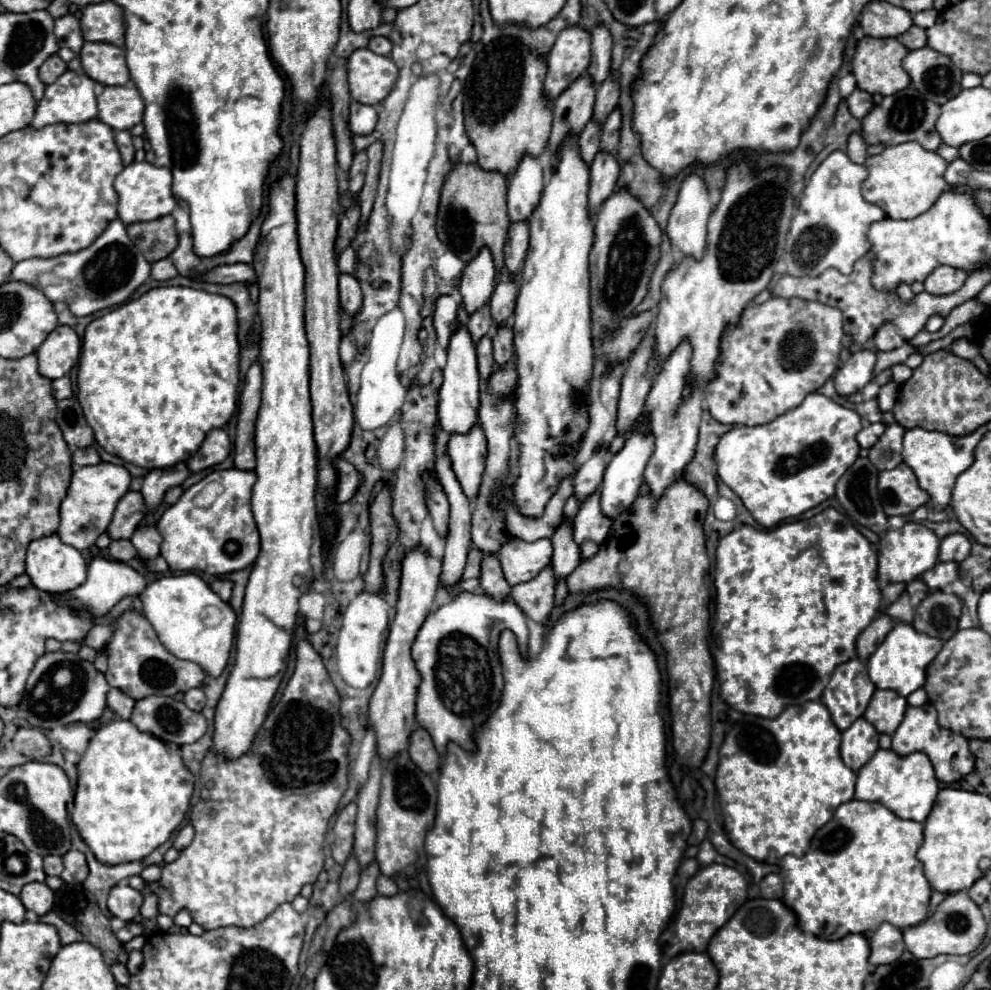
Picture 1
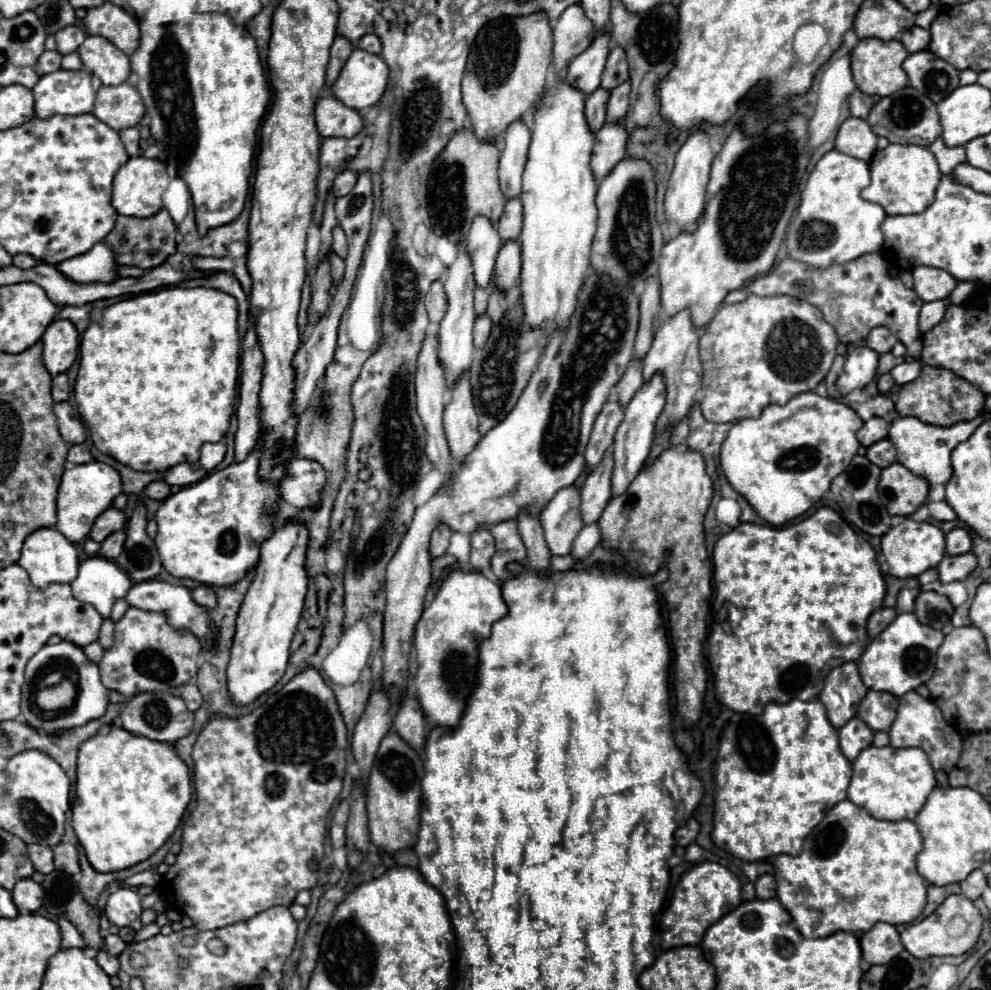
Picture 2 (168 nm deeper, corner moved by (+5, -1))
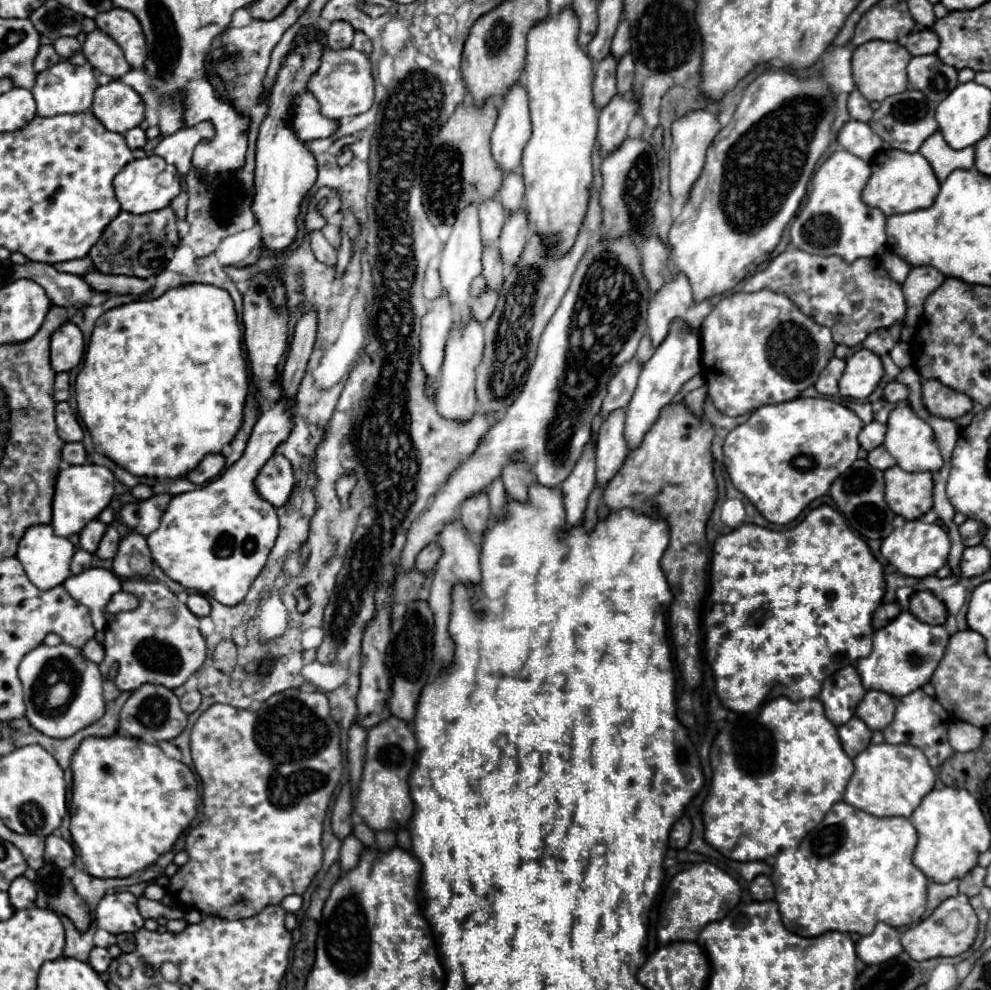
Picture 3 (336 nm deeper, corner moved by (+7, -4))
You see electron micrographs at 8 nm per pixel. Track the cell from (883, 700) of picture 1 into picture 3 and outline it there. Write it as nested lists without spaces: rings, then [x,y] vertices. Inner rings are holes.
[[[866,691],[864,699],[856,709],[856,717],[860,717],[872,731],[882,731],[892,721],[894,711],[894,697],[882,691]]]

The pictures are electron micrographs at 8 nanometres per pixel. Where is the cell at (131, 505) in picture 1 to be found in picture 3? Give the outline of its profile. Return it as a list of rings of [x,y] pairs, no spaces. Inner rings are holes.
[[[100,519],[90,521],[90,523],[82,529],[82,533],[80,533],[80,547],[86,549],[88,553],[94,553],[94,551],[98,549],[98,543],[100,543],[106,527],[108,527],[108,525],[102,523]]]

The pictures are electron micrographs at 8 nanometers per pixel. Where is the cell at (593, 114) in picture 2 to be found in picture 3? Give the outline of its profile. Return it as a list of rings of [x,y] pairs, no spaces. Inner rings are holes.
[[[608,55],[596,65],[592,91],[598,109],[608,105],[608,101],[612,101],[612,97],[616,95],[616,59],[612,55]]]

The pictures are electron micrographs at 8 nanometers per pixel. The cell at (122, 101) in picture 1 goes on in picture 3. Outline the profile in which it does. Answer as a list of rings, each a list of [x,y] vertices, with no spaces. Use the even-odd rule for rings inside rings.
[[[116,79],[96,89],[92,113],[108,131],[124,133],[144,121],[144,101],[132,87]]]

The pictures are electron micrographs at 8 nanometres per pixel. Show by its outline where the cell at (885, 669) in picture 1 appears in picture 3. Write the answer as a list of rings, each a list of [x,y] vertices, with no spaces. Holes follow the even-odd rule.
[[[902,611],[896,621],[890,621],[884,629],[878,629],[874,633],[874,649],[868,657],[856,661],[856,669],[860,673],[864,689],[876,689],[884,691],[892,697],[904,697],[922,685],[926,685],[936,671],[944,647],[948,643],[948,633],[940,625],[928,625],[922,621],[916,621],[912,613]]]

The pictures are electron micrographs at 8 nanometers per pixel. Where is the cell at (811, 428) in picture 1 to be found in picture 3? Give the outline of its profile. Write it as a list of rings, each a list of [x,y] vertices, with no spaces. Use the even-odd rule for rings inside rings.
[[[798,397],[778,405],[764,405],[756,409],[746,423],[732,429],[724,441],[724,457],[730,481],[750,499],[750,503],[762,513],[764,519],[770,523],[786,525],[794,521],[814,499],[826,495],[832,481],[856,461],[860,449],[856,437],[862,427],[864,423],[854,411],[824,397]]]

